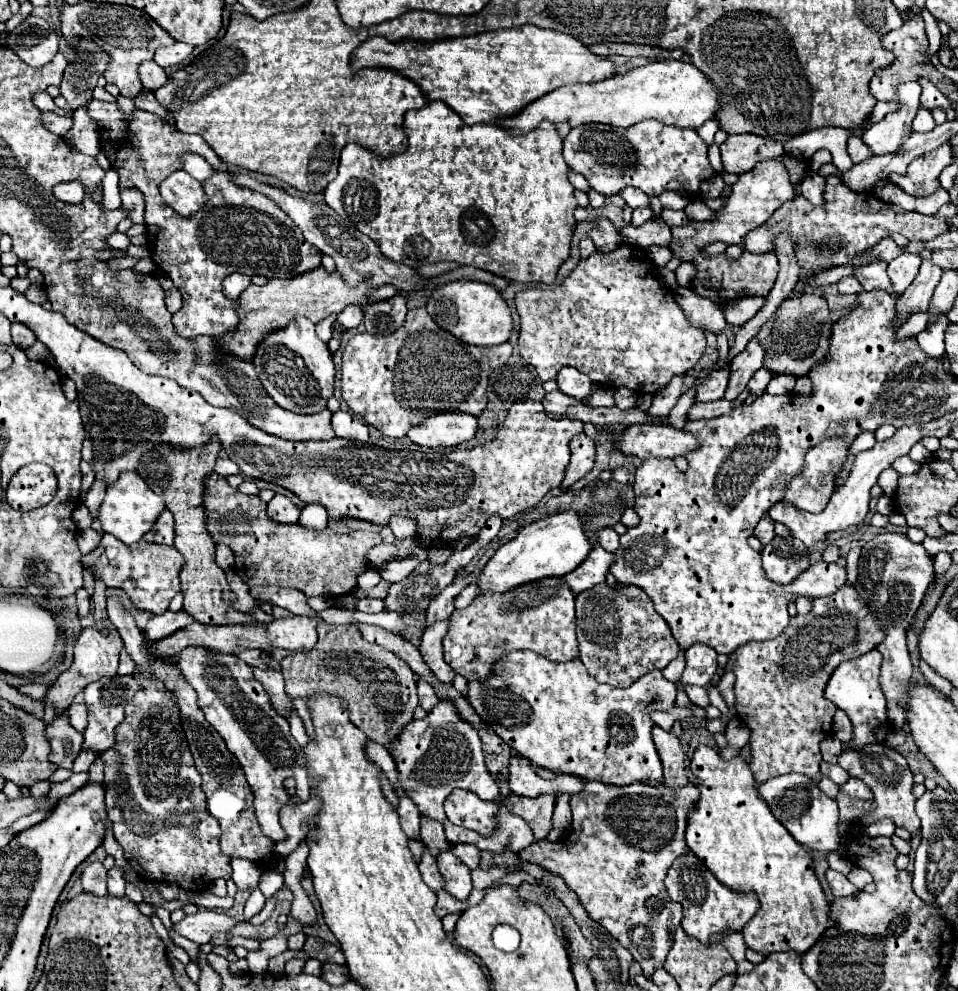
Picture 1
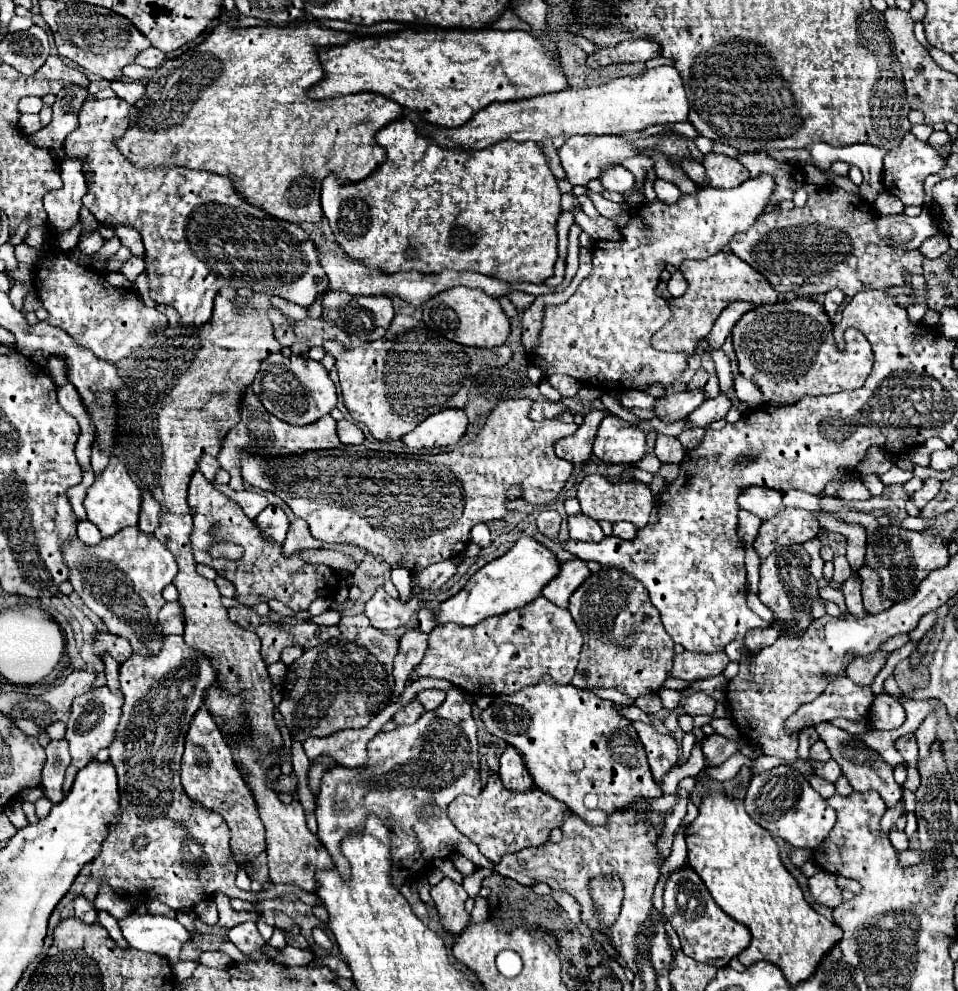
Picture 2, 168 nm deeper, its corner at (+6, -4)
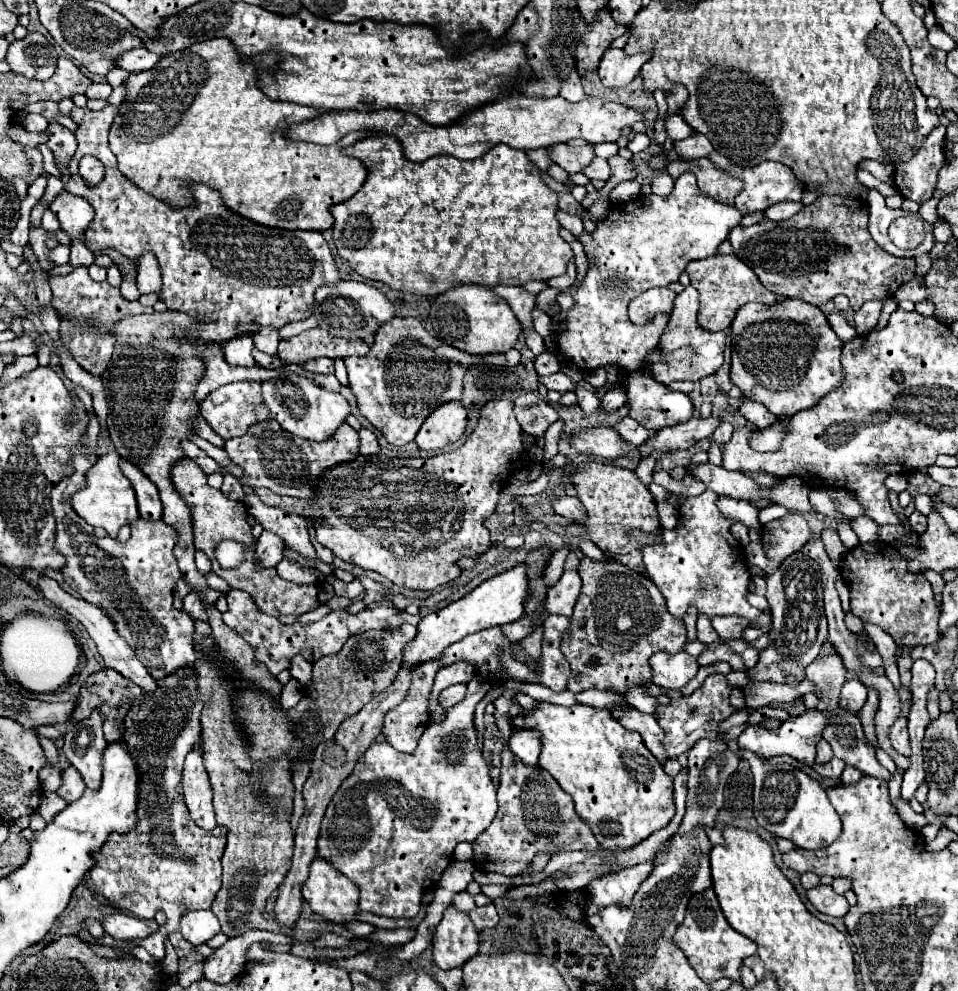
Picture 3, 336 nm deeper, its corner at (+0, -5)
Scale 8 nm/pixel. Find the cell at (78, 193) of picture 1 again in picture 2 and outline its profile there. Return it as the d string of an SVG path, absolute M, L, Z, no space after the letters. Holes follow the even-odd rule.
M66 158L60 164L60 176L64 186L44 196L44 208L48 212L50 230L62 234L80 222L82 198L88 192L82 174L82 160Z

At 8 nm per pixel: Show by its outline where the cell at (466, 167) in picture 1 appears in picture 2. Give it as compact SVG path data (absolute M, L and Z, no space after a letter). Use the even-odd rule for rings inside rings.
M408 112L408 118L394 120L386 128L378 132L378 144L386 150L388 158L362 182L354 184L338 184L336 180L324 180L322 182L322 210L324 216L330 222L330 228L336 236L338 246L352 256L354 260L362 262L364 266L372 266L372 270L382 270L384 274L394 274L394 272L422 272L422 274L438 274L446 268L450 270L472 270L478 274L486 274L492 278L498 278L502 282L534 282L542 284L546 278L554 274L554 264L558 260L558 238L556 238L556 220L562 214L560 208L560 190L556 184L554 174L550 172L546 158L536 142L514 142L514 140L502 140L496 142L484 150L466 150L466 152L456 152L456 150L444 150L434 142L428 142L424 136L418 134L416 122L422 122L418 112ZM414 250L414 256L408 256L408 252Z

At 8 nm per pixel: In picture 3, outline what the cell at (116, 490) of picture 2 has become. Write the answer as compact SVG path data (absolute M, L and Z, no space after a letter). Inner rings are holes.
M116 451L102 455L94 463L94 467L86 473L86 485L78 493L74 493L70 501L74 511L82 515L82 519L86 519L92 527L104 527L110 537L116 537L122 525L128 525L140 517L132 483L120 471L120 455L116 455Z

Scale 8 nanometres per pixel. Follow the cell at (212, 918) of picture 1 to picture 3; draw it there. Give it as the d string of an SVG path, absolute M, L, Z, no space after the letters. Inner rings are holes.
M108 913L104 917L104 929L108 935L112 935L114 939L144 939L150 935L150 927L132 915L124 915L124 913Z

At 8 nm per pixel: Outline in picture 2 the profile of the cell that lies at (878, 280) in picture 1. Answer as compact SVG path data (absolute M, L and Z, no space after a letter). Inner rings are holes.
M838 186L820 188L818 192L810 194L804 208L762 214L762 218L758 218L758 222L754 222L750 230L744 230L742 234L736 234L734 240L730 240L730 248L740 260L748 262L754 270L758 270L776 292L794 292L798 296L826 294L832 288L838 288L846 296L850 296L852 278L862 280L860 290L903 286L905 284L901 273L903 268L912 275L923 274L924 256L920 254L920 250L908 252L902 248L888 246L884 240L880 242L874 224L874 210L868 208L862 196L848 194Z

